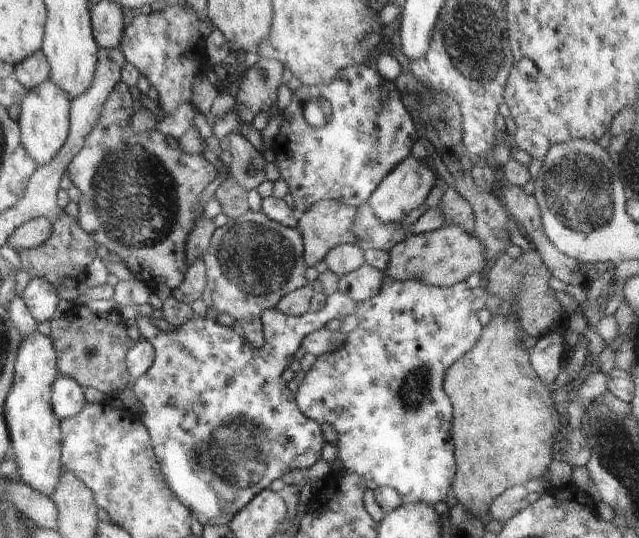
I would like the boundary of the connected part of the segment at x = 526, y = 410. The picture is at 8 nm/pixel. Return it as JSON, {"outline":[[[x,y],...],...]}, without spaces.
{"outline":[[[507,301],[501,306],[501,309],[496,315],[491,317],[489,323],[486,326],[482,326],[481,337],[479,337],[479,341],[475,343],[475,349],[470,349],[463,357],[456,359],[453,365],[447,369],[447,375],[445,375],[445,381],[443,381],[443,389],[445,389],[447,397],[449,397],[449,401],[453,403],[453,431],[451,431],[451,435],[453,435],[453,443],[455,443],[455,463],[457,463],[457,473],[455,473],[453,485],[451,485],[450,489],[453,489],[453,495],[455,495],[457,501],[465,503],[467,509],[469,509],[473,515],[482,517],[484,520],[487,519],[489,507],[494,499],[497,499],[507,488],[525,485],[530,479],[548,477],[549,465],[553,459],[558,456],[558,445],[553,435],[556,431],[562,430],[561,427],[559,427],[559,415],[557,415],[557,411],[555,411],[555,407],[553,407],[553,403],[555,403],[555,405],[557,404],[553,399],[552,392],[547,391],[548,386],[545,387],[545,385],[537,379],[535,371],[533,371],[531,365],[529,365],[530,357],[527,357],[527,355],[530,354],[530,350],[523,349],[523,345],[521,345],[521,343],[523,343],[524,331],[521,329],[519,317],[517,316],[517,305],[511,303],[511,301]]]}

